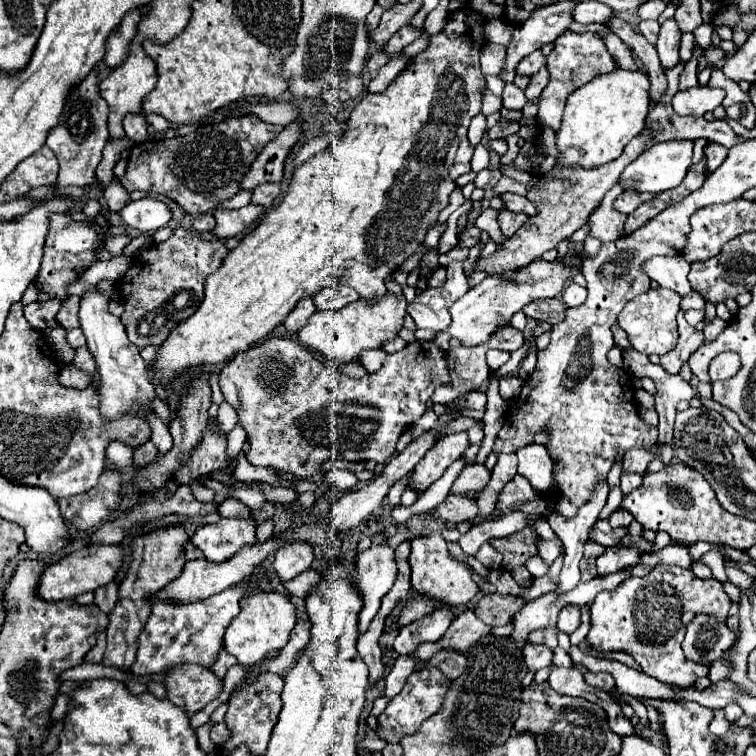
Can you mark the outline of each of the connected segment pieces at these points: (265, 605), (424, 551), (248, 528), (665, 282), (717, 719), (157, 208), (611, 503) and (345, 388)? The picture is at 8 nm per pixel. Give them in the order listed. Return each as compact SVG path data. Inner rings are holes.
M278 592L254 594L252 598L242 600L240 614L230 622L224 634L224 648L228 654L232 654L238 660L238 664L254 666L270 652L282 650L288 644L294 624L296 624L296 608L286 596Z
M428 534L422 538L414 538L410 552L410 568L412 568L412 590L418 596L432 598L434 602L440 602L442 606L454 608L460 604L468 604L478 594L478 586L470 576L470 570L462 564L450 558L446 540L442 534Z
M222 518L218 524L206 524L196 530L192 544L208 562L220 564L256 542L256 526L248 520Z
M654 256L648 262L644 262L642 270L656 280L660 286L674 290L680 296L688 296L692 292L692 286L688 282L688 272L690 264L682 256L676 258L664 258L664 256Z
M714 710L714 720L712 720L712 724L710 724L710 730L712 730L712 734L716 734L716 736L726 736L726 734L728 734L730 722L726 720L726 716L724 716L722 710Z
M142 198L142 200L128 202L122 208L122 220L128 228L136 228L140 232L154 232L166 226L172 220L172 216L166 204L162 204L160 200Z
M616 486L611 489L607 498L607 502L598 516L598 520L607 518L608 515L610 515L614 510L619 507L622 499L623 494L620 490L620 486Z
M276 338L276 340L266 340L254 348L250 348L248 352L242 352L238 354L236 358L232 358L230 362L226 362L226 366L220 370L220 388L222 388L222 394L224 394L224 400L236 410L238 414L238 422L240 426L246 430L246 436L248 436L248 442L250 442L250 452L248 452L248 460L254 464L254 466L274 466L278 468L280 472L284 474L292 474L296 478L312 478L318 474L318 468L320 464L326 460L326 458L340 458L340 460L348 460L348 462L366 462L366 460L374 460L374 462L386 462L394 452L396 452L396 442L402 434L402 430L406 426L412 426L424 412L426 412L426 404L432 396L432 392L438 388L438 386L444 386L444 384L450 384L450 374L446 370L446 356L444 352L434 344L434 342L412 342L408 344L404 350L396 352L396 354L390 354L388 360L384 362L384 366L374 372L374 374L368 374L364 378L350 378L346 374L342 374L340 370L336 368L330 368L322 362L318 362L306 348L302 348L300 344L296 344L294 340L290 338Z

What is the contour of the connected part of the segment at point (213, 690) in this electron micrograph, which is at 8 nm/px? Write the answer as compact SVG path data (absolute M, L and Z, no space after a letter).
M184 664L168 670L164 686L168 688L168 700L184 708L188 714L194 714L220 696L224 680L216 678L210 668Z

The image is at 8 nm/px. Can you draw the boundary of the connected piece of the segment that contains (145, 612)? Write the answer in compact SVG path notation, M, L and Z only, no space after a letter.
M182 526L178 528L166 528L166 530L156 530L152 534L146 534L146 536L140 536L140 538L134 538L132 540L132 550L134 550L134 560L130 564L130 570L128 570L128 576L120 582L120 602L130 602L134 608L128 610L128 616L122 616L118 614L116 610L110 614L110 624L106 628L106 640L108 640L108 646L106 646L106 654L104 654L104 664L108 662L108 652L116 648L116 642L114 642L114 634L116 630L120 628L124 634L128 632L130 628L130 618L132 616L138 616L138 622L144 626L144 622L148 620L150 616L150 608L148 602L144 602L144 598L148 598L148 594L156 594L156 590L162 590L168 582L172 582L172 578L178 578L184 564L186 564L186 556L184 556L184 548L186 544L190 542L188 534L184 532Z

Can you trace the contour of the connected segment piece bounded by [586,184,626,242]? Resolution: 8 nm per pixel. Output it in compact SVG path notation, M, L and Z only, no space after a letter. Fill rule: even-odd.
M618 184L612 190L608 190L602 204L590 214L590 218L586 222L588 236L598 238L600 242L612 242L624 234L626 214L620 214L614 208L614 202L620 194L622 194L622 186L618 186Z

